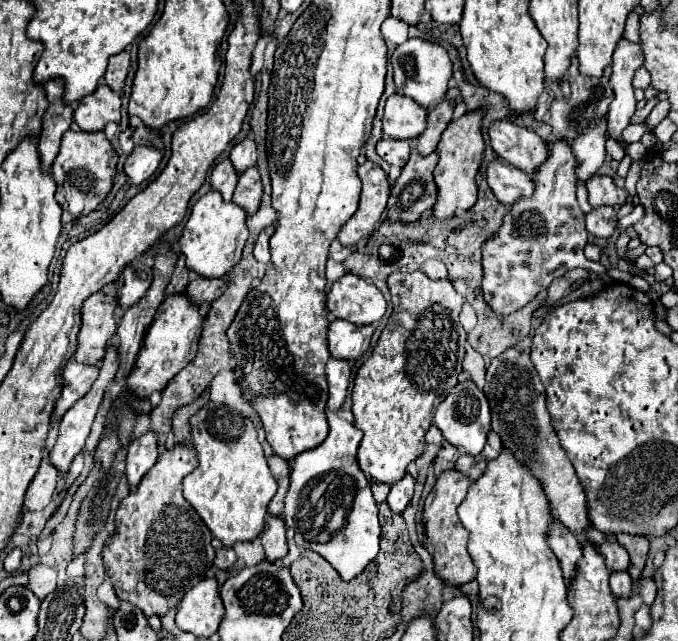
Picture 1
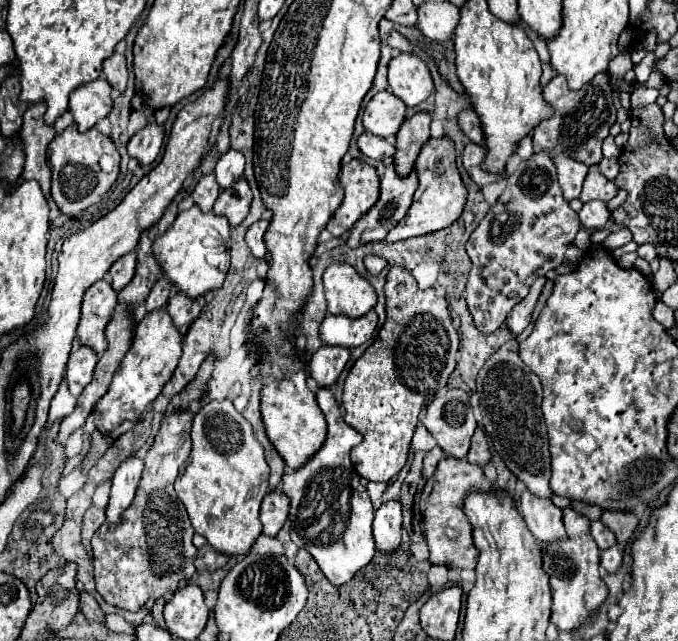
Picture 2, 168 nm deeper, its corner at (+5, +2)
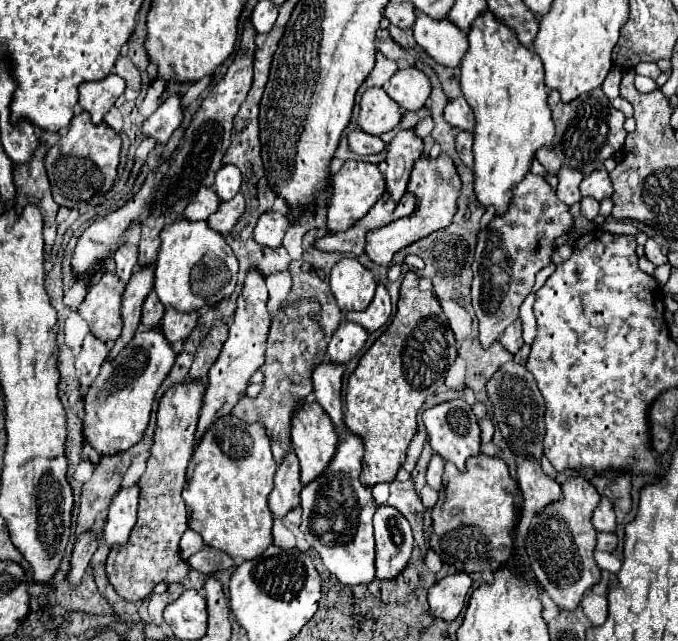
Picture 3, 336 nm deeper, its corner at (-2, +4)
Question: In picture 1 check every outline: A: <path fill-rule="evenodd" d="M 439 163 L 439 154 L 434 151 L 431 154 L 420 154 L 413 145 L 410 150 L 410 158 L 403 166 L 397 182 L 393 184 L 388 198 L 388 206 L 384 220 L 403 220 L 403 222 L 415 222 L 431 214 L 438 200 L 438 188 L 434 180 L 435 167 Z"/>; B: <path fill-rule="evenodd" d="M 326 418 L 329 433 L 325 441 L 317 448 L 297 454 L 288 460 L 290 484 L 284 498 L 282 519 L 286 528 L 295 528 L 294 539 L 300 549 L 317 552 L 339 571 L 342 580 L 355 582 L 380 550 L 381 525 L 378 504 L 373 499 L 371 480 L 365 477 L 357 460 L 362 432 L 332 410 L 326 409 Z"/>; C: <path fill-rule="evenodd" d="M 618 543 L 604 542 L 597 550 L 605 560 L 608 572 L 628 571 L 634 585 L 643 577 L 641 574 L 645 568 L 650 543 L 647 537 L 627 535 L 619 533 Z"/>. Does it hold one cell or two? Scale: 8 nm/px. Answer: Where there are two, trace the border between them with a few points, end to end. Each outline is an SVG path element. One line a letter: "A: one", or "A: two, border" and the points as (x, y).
A: one
B: one
C: two, border (618, 543), (628, 553), (628, 570)

